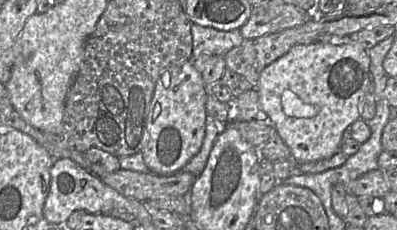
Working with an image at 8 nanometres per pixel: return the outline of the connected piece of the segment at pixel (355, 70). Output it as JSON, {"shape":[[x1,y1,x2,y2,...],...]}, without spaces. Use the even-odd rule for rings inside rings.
{"shape":[[315,41,292,47,286,54,264,68,255,85,261,108,290,149,291,159,295,163,328,159,340,151,343,132,361,118,364,97,372,80,370,63,368,50,357,42,337,45]]}

